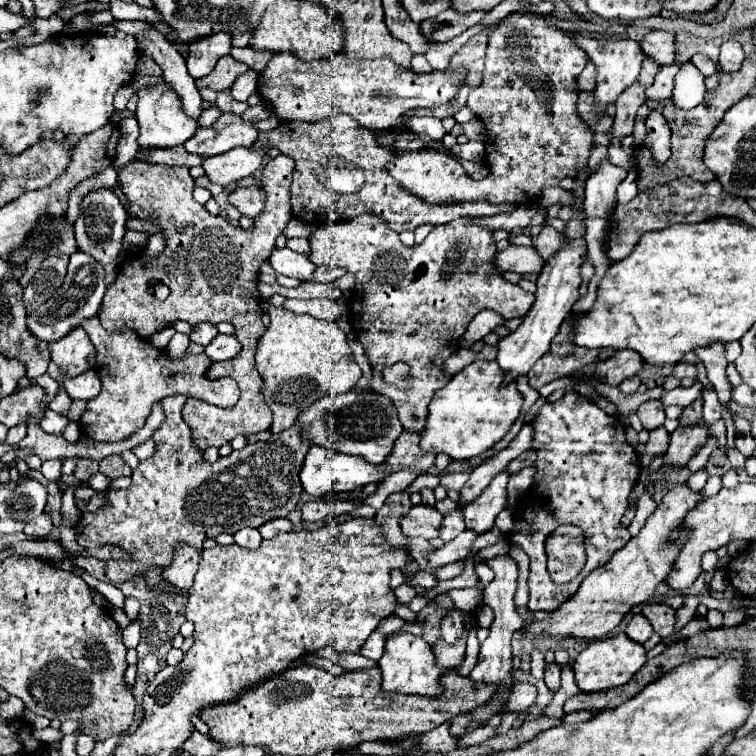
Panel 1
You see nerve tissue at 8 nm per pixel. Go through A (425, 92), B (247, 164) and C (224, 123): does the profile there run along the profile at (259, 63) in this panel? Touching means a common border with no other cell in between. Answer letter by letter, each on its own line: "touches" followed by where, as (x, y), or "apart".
A: touches (266, 64)
B: apart
C: apart

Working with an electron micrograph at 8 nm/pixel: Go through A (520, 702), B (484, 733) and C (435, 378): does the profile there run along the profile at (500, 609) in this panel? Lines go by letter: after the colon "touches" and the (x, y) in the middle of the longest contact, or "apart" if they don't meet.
A: touches (507, 697)
B: touches (488, 720)
C: apart

